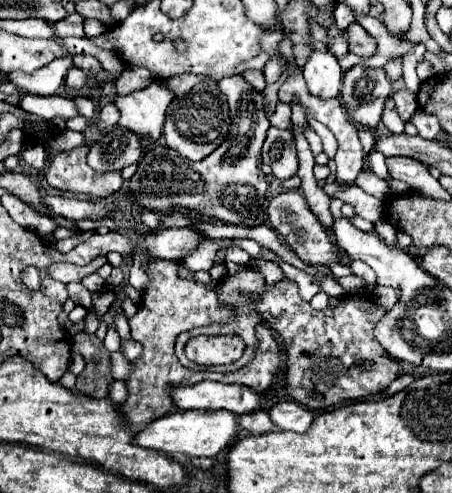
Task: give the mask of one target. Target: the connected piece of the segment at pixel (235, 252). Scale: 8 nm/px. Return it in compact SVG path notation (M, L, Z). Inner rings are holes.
M236 246L220 252L220 256L222 256L226 262L236 262L236 264L248 264L248 262L252 262L252 256L250 256L248 252L236 248Z

